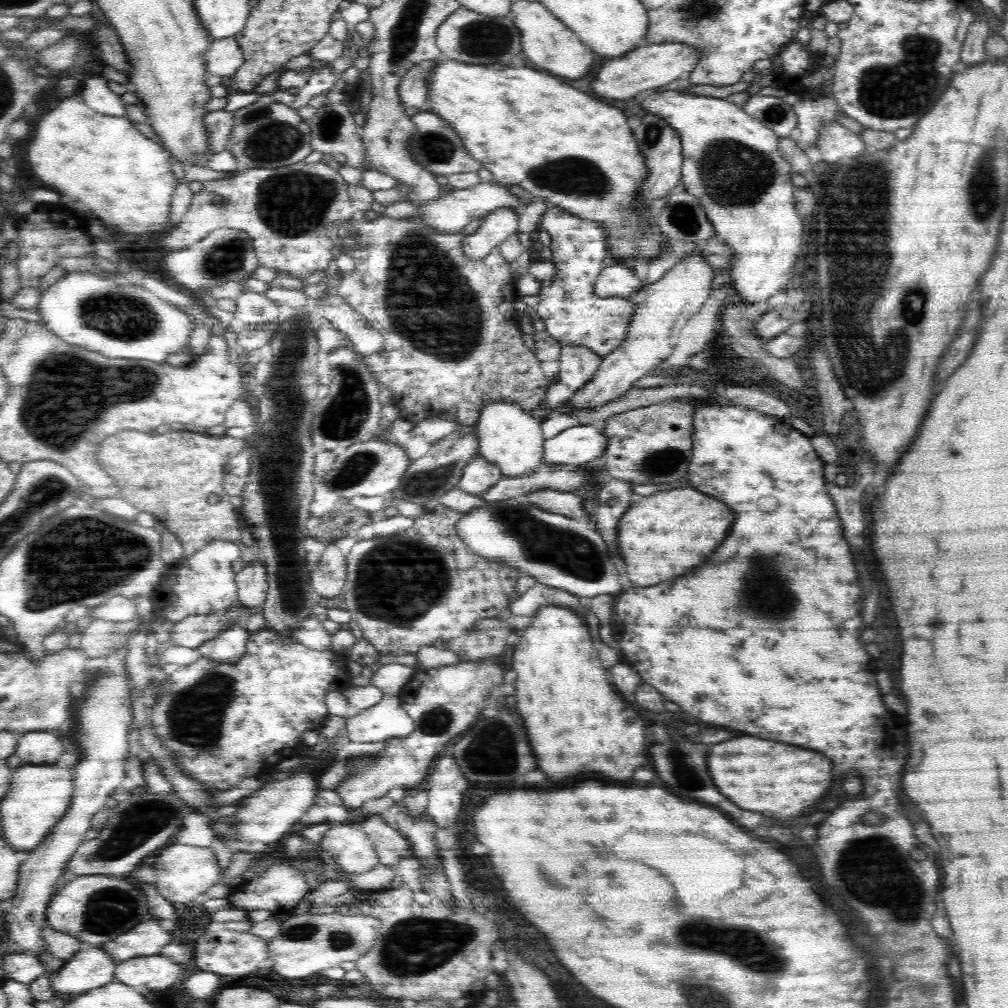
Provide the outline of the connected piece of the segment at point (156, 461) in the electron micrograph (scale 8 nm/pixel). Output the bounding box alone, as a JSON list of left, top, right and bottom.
[96,430,259,568]

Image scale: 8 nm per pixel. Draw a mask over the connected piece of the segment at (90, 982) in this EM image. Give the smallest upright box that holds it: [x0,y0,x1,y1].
[49,948,116,998]

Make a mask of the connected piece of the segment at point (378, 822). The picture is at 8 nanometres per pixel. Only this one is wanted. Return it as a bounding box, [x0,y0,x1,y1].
[362,816,410,866]

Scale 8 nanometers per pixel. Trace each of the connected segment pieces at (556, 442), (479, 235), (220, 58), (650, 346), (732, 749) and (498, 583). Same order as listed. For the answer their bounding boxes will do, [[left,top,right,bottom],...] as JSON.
[[541,424,606,470],[461,208,518,260],[207,36,244,82],[567,254,714,410],[708,736,832,820],[342,504,520,655]]

